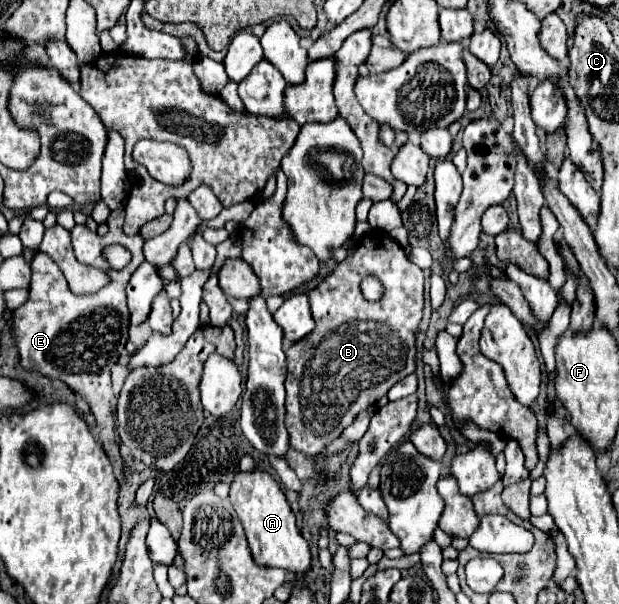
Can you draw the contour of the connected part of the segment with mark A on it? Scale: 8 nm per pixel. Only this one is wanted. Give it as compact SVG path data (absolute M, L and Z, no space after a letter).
M255 468L251 474L237 472L231 482L229 500L245 528L247 542L257 566L283 568L299 576L307 576L311 572L309 544L297 528L295 516L285 500L285 494L281 492L279 482L269 472L265 472L263 468Z

